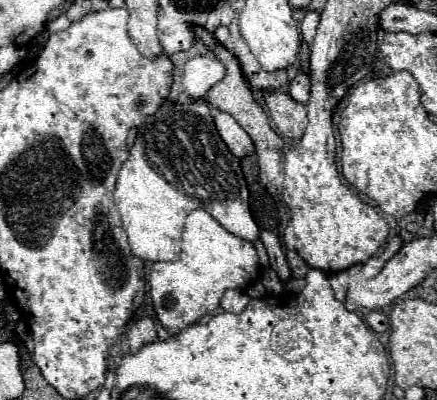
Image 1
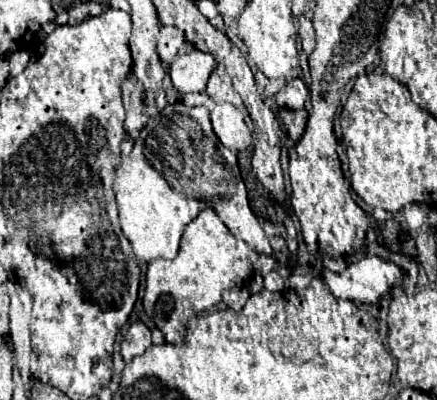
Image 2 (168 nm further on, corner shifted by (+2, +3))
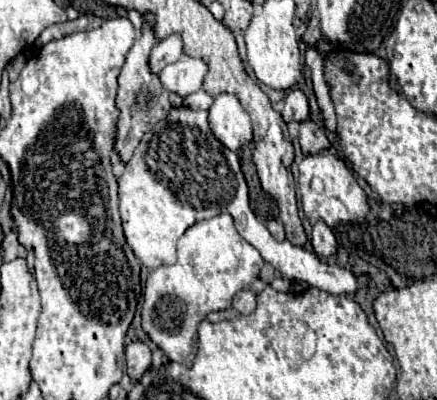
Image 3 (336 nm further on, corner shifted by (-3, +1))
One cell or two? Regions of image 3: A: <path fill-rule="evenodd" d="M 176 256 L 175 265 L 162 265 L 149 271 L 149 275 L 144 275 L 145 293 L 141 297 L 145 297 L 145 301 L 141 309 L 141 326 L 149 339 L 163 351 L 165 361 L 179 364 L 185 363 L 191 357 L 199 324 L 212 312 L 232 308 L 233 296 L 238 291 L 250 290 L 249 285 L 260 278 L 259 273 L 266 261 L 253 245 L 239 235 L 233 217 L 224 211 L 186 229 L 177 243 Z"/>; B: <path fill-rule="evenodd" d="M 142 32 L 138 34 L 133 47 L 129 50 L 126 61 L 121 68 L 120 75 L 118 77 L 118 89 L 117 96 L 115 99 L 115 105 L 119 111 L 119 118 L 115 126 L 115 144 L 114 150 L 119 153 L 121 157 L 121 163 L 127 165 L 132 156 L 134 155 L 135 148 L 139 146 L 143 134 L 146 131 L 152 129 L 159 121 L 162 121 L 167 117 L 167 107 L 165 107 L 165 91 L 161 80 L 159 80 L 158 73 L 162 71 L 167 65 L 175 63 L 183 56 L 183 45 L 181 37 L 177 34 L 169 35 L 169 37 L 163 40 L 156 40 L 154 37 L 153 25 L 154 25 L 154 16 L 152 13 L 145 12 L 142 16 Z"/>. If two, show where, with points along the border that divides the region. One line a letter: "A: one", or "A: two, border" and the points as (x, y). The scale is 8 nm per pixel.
A: one
B: two, border (157, 41), (150, 49), (148, 55), (149, 69), (157, 74)

